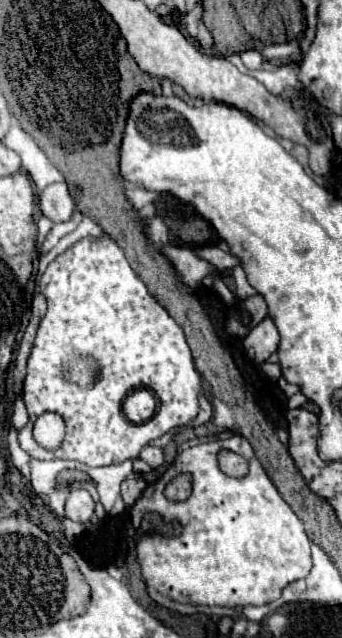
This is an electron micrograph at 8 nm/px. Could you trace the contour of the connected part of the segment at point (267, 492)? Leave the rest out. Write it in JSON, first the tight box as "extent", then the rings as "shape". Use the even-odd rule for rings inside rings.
{"extent":[131,436,311,606],"shape":[[[231,436],[227,440],[213,440],[193,448],[187,448],[177,454],[175,462],[167,468],[167,472],[155,482],[145,488],[141,498],[131,508],[131,522],[139,528],[143,514],[159,512],[167,520],[177,520],[183,526],[183,532],[173,538],[165,538],[161,534],[137,534],[135,536],[135,550],[137,562],[141,566],[143,578],[147,586],[153,586],[163,596],[171,600],[185,602],[185,604],[207,604],[207,606],[263,606],[271,604],[281,596],[281,590],[307,576],[311,570],[311,552],[309,552],[309,538],[303,530],[301,520],[295,516],[291,506],[281,498],[275,484],[263,470],[261,462],[253,454],[251,444],[243,436]],[[229,448],[249,460],[249,474],[243,478],[229,478],[219,470],[217,452]],[[189,472],[193,476],[193,492],[185,502],[167,502],[163,496],[163,488],[177,476]]]}

